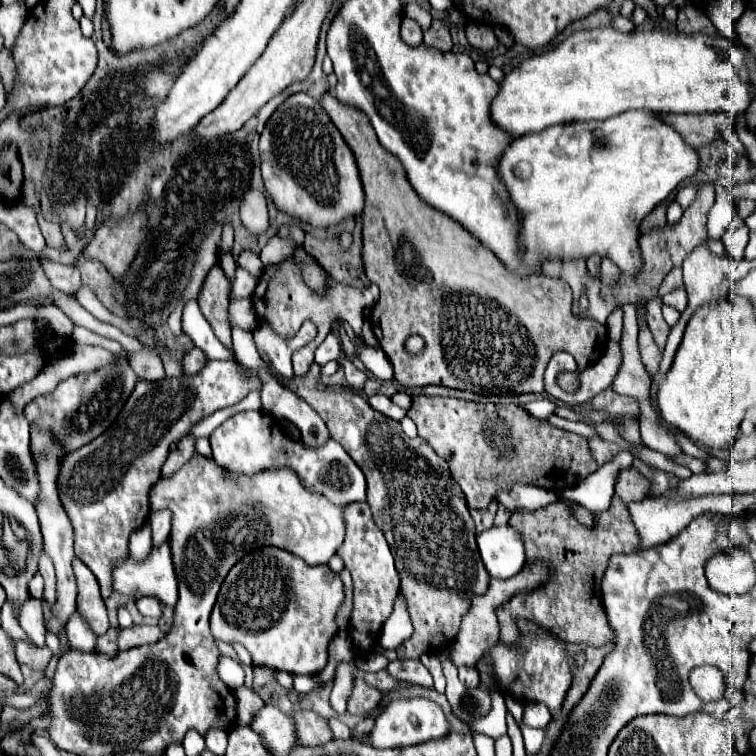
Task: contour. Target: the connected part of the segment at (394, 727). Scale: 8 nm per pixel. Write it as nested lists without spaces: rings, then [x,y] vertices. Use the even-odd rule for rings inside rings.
[[[411,698],[411,700],[395,700],[393,704],[389,704],[389,708],[385,708],[383,714],[377,718],[373,732],[365,736],[361,742],[367,742],[375,748],[401,748],[443,738],[445,734],[447,734],[447,720],[443,710],[427,698]]]

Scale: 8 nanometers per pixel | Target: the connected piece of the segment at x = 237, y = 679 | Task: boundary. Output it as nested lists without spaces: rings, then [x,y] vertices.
[[[227,656],[219,658],[219,676],[231,690],[241,688],[245,682],[245,672],[243,672],[241,664],[233,658],[227,658]]]

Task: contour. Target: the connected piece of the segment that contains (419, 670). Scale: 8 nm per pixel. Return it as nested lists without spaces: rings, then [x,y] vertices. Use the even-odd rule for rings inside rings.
[[[393,660],[387,666],[389,676],[393,676],[399,682],[409,682],[409,684],[419,684],[425,688],[433,686],[433,678],[425,666],[421,666],[421,660]]]

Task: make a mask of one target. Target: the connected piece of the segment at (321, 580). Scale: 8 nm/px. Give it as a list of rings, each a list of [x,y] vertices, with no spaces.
[[[263,546],[247,552],[229,570],[211,614],[211,632],[215,640],[223,640],[227,644],[241,642],[255,664],[271,666],[289,674],[313,676],[327,664],[327,644],[339,630],[335,616],[343,604],[343,598],[343,582],[329,566],[309,566],[299,556],[283,548]]]

